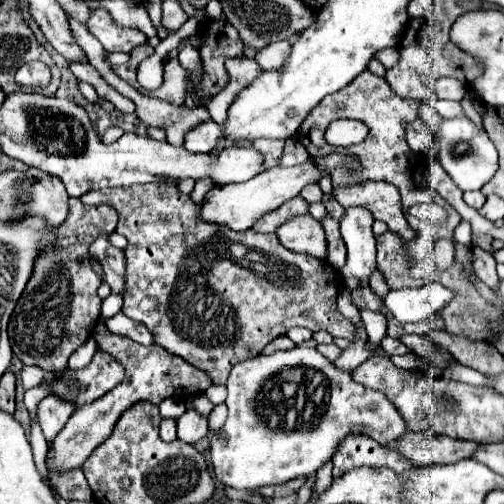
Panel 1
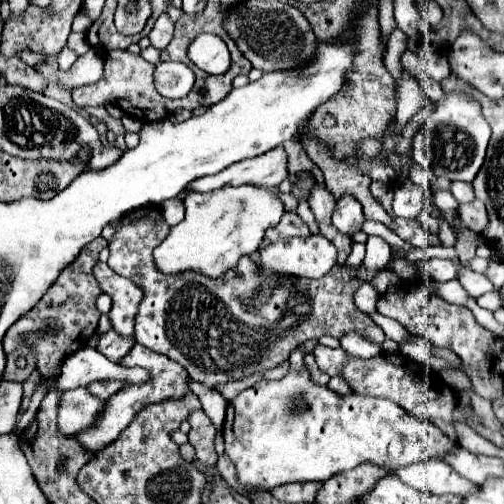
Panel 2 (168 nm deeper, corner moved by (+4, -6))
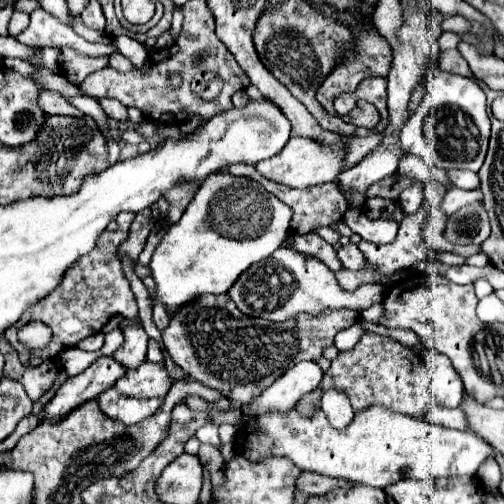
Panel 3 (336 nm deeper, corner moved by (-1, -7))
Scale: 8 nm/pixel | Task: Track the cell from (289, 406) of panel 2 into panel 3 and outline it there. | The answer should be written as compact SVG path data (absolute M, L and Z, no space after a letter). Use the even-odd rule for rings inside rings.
M296 406L288 412L270 410L256 416L254 432L238 436L236 452L250 462L286 456L302 472L344 478L376 488L384 488L402 478L430 480L442 476L474 476L478 466L488 456L494 456L494 450L474 432L434 426L424 418L398 414L384 406L370 406L356 412L350 426L342 430L332 428L320 408L316 408L312 416L300 414Z

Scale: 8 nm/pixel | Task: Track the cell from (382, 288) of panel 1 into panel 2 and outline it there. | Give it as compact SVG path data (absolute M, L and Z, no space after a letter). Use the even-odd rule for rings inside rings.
M369 235L367 239L367 255L365 255L365 265L369 269L381 269L385 263L391 259L391 247L385 239Z

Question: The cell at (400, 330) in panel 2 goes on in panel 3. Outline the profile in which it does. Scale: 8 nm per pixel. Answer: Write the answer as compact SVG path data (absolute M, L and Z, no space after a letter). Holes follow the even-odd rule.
M280 246L272 256L256 262L236 284L228 290L234 304L240 312L248 316L260 316L266 320L288 320L300 312L320 314L324 308L352 308L352 310L366 310L372 304L382 300L384 288L380 284L370 284L370 288L360 288L356 292L346 292L338 286L334 272L322 260L314 256L304 256L292 248Z

